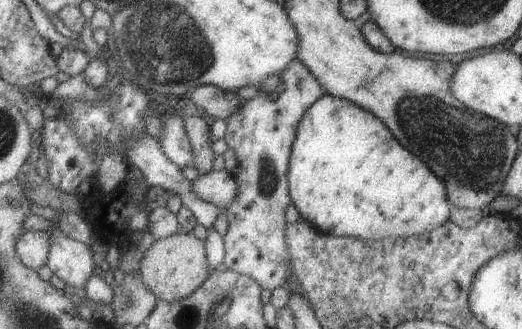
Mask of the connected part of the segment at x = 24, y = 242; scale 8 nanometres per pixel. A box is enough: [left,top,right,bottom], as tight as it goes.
[16,231,50,270]

